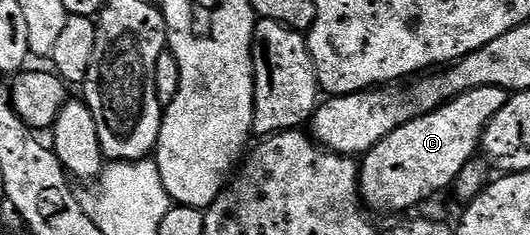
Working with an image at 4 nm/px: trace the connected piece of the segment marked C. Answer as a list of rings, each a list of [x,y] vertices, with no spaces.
[[[481,87],[458,95],[450,102],[396,128],[384,141],[367,151],[360,163],[363,204],[374,211],[406,211],[433,197],[437,191],[453,188],[464,165],[475,158],[486,127],[504,109],[508,93],[502,87]]]

